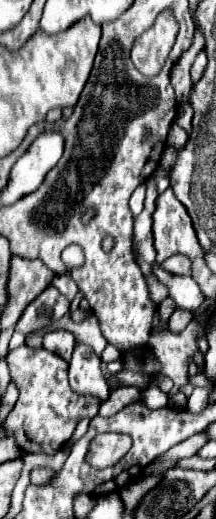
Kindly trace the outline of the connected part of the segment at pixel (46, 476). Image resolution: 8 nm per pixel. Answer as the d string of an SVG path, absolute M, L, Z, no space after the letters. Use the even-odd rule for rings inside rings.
M35 468L31 472L31 482L35 486L45 486L55 478L55 474L57 474L57 470L51 470L51 468Z

